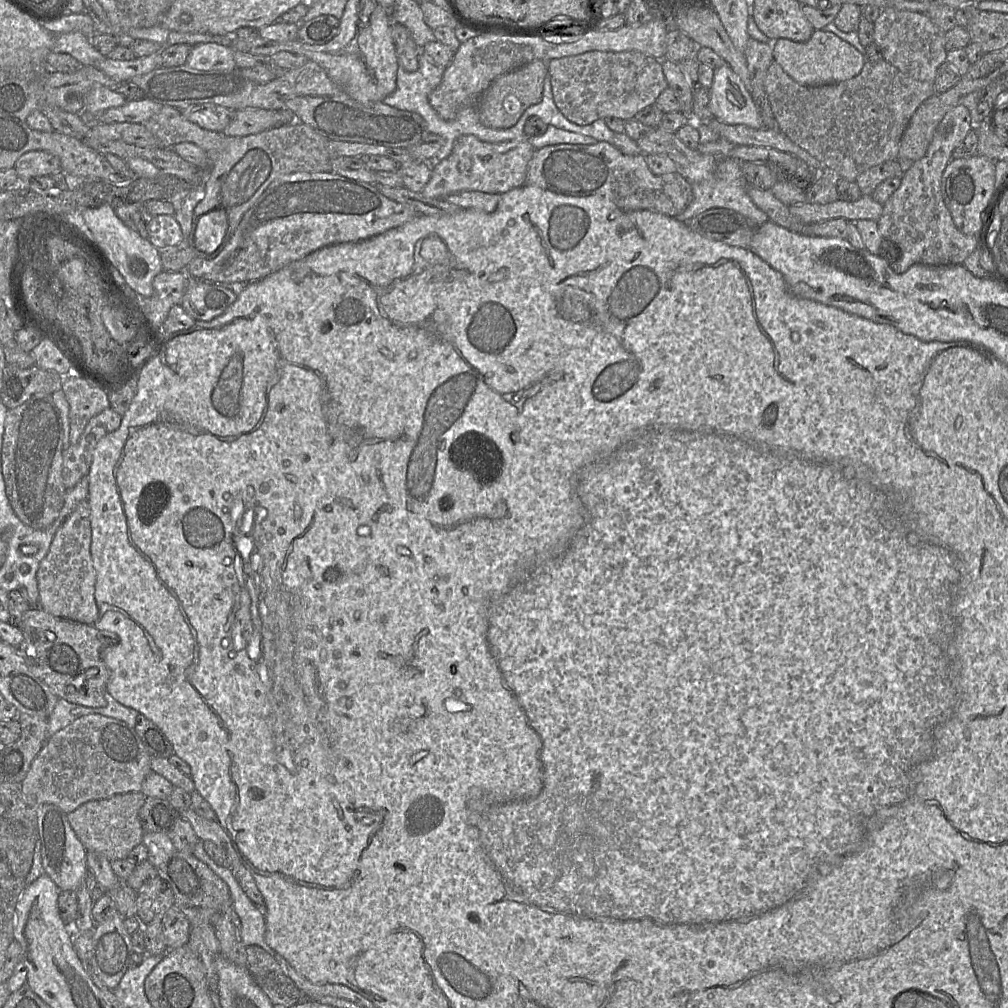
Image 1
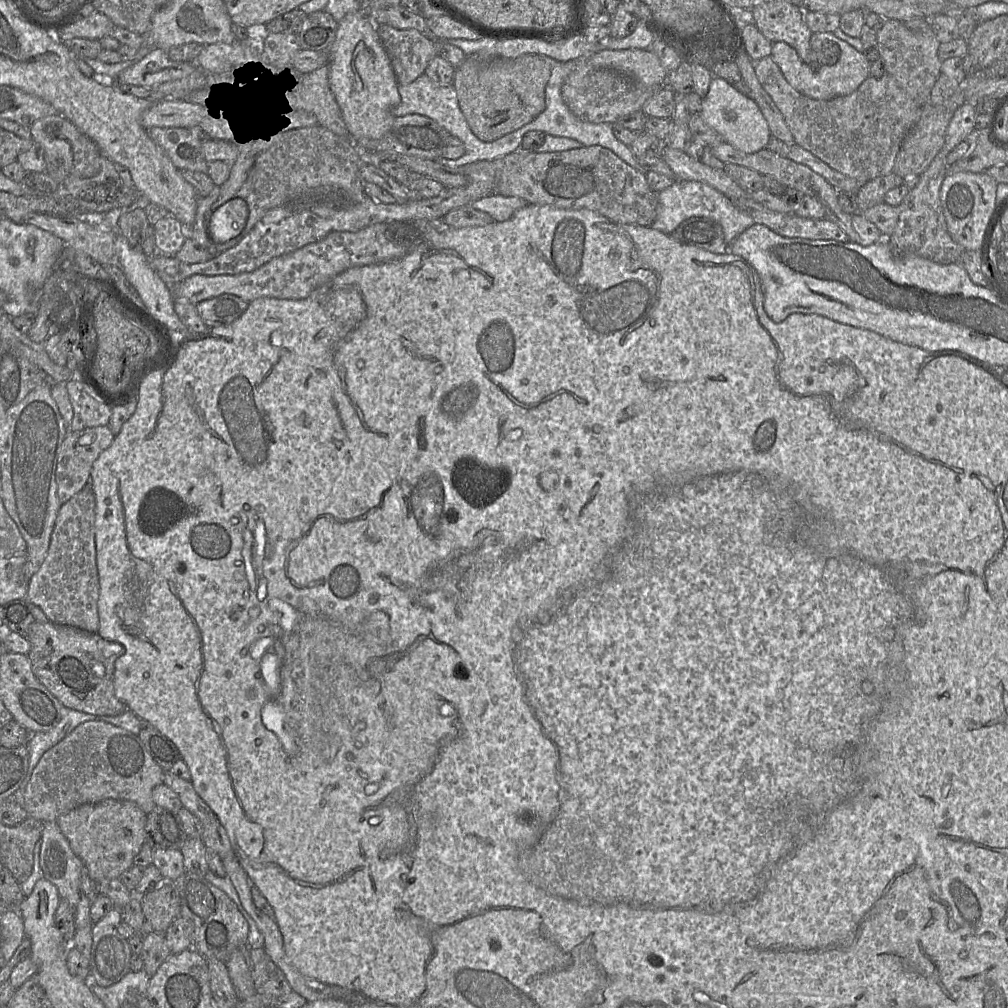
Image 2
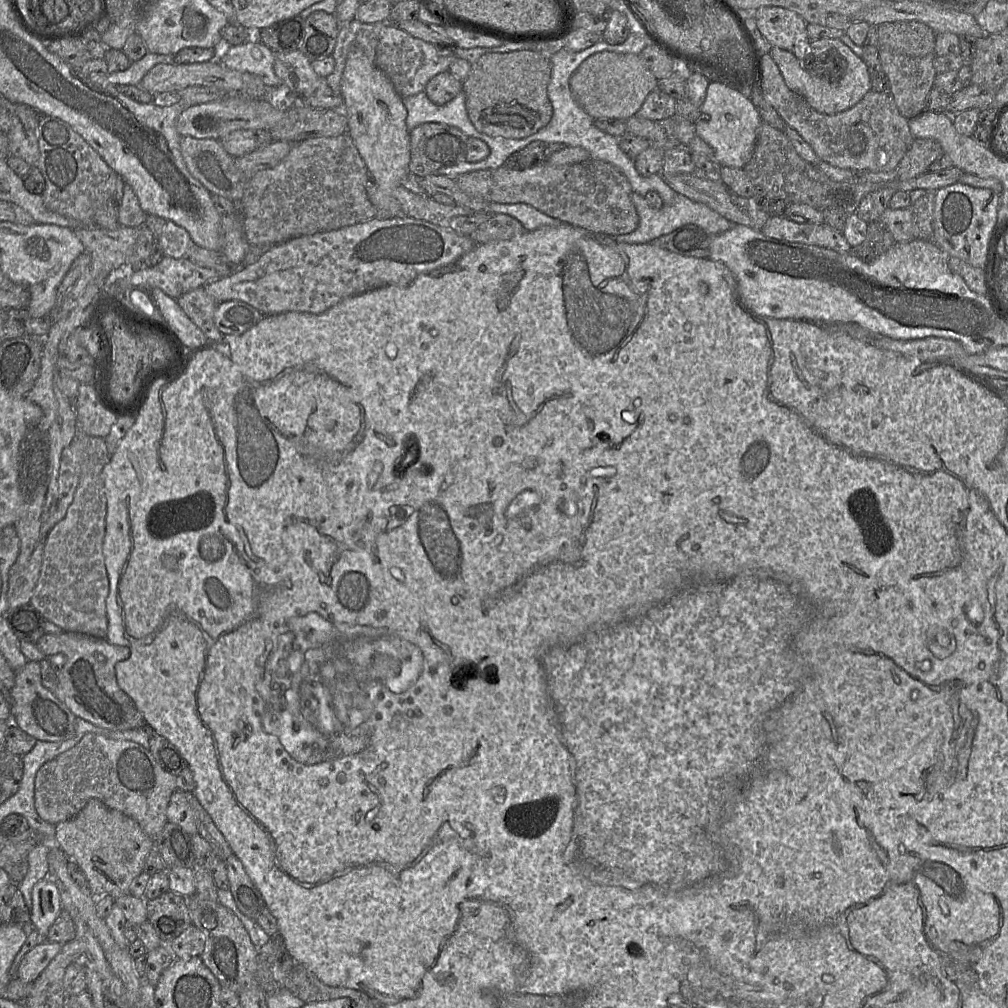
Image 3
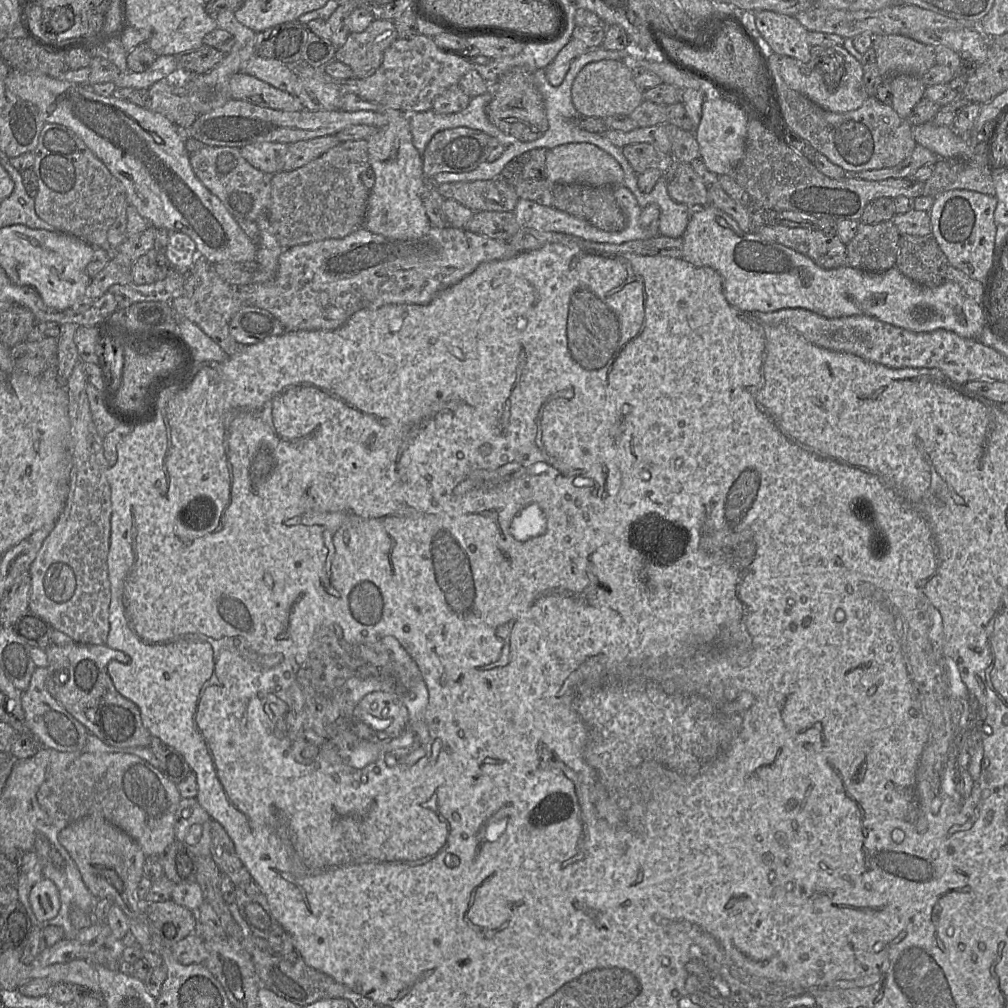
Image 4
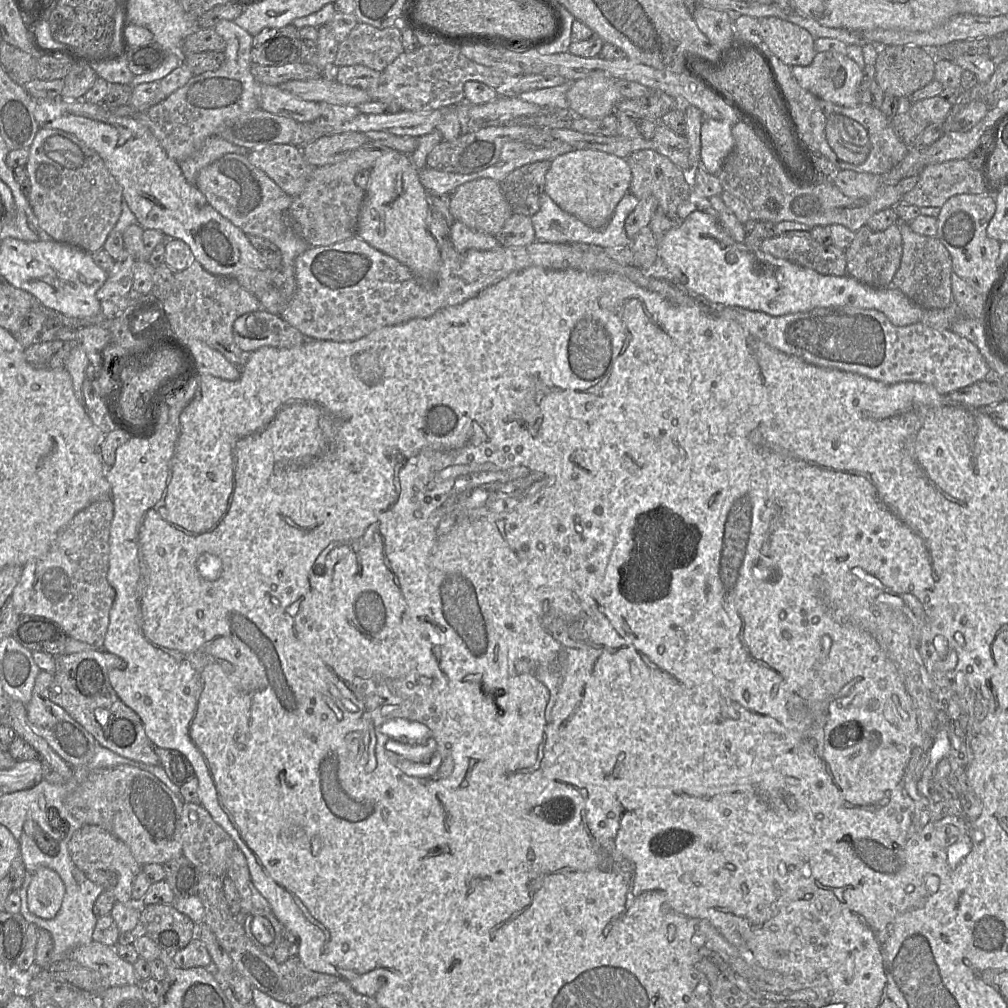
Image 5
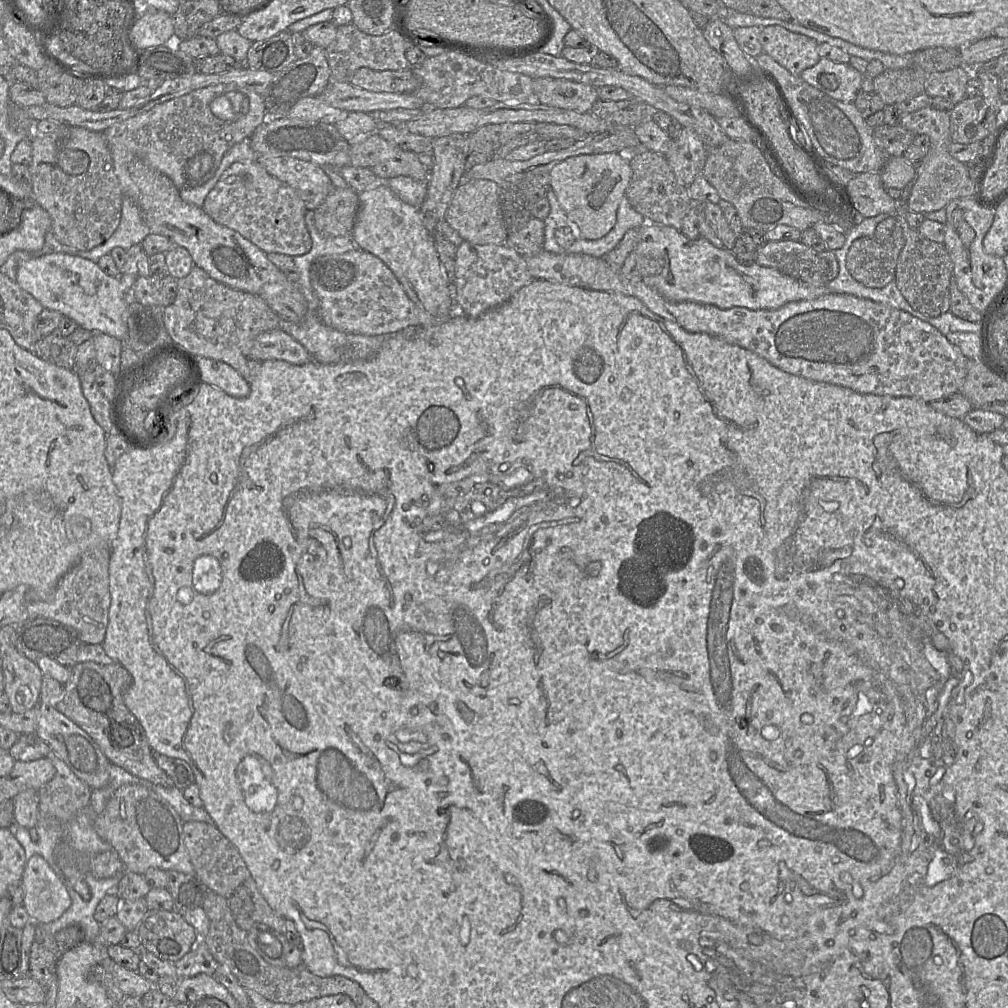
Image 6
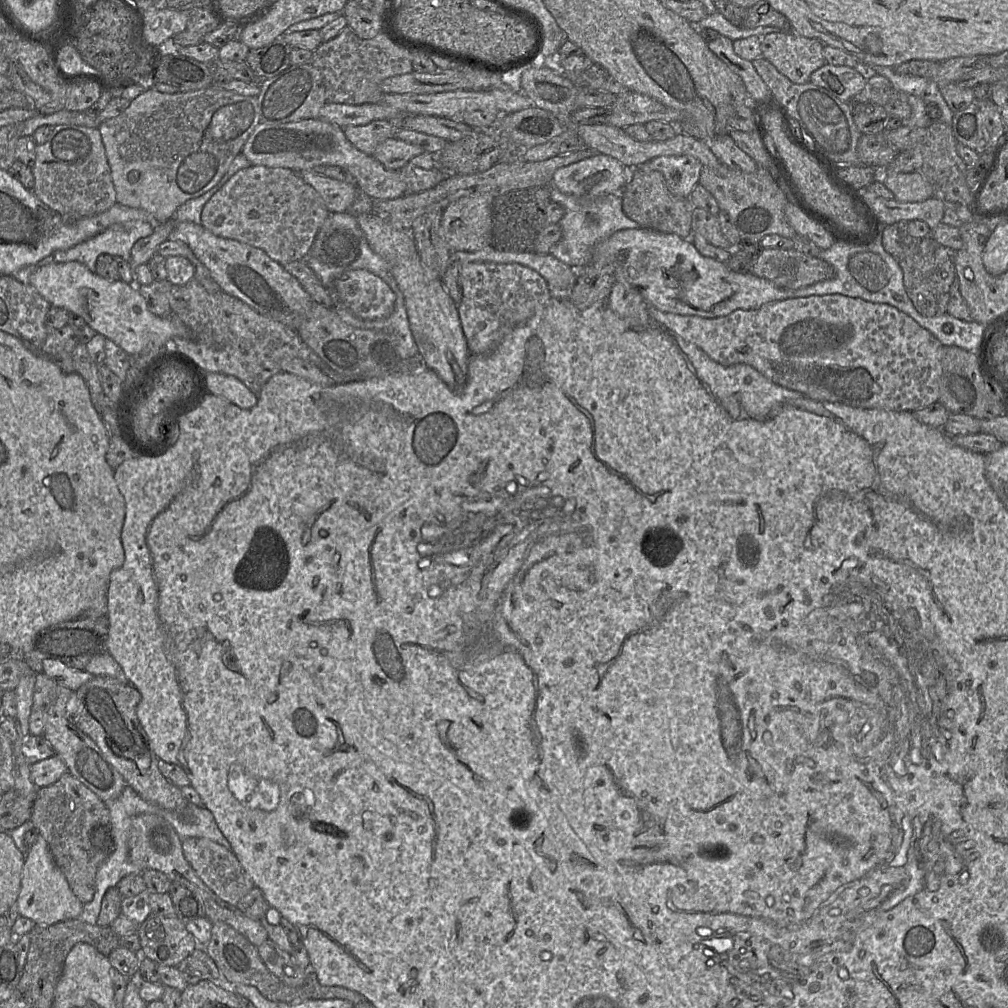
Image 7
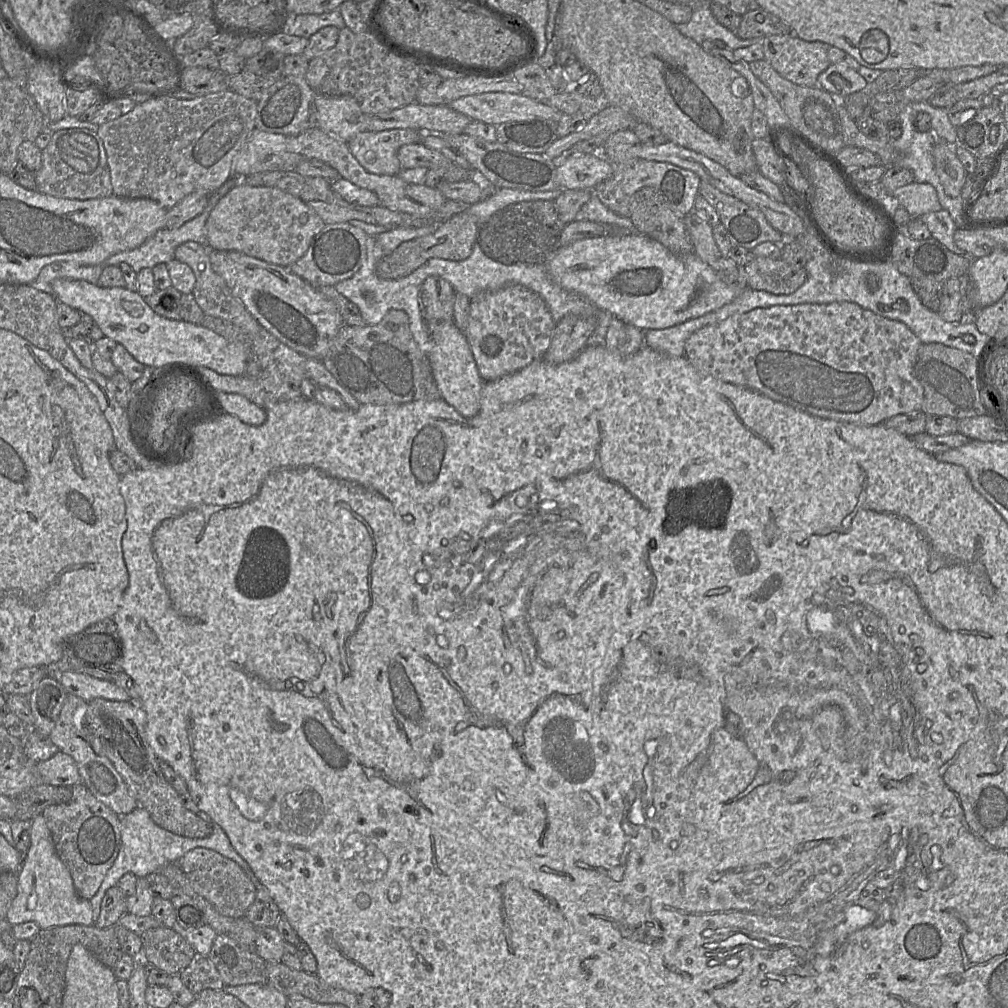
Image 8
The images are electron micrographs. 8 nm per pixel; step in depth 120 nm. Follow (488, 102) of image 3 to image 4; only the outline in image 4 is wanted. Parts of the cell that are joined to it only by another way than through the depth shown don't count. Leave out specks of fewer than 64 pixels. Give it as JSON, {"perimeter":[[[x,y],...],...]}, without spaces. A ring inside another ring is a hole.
{"perimeter":[[[515,66],[492,83],[490,91],[492,100],[486,108],[486,113],[490,122],[502,132],[522,142],[530,142],[542,137],[548,130],[544,101],[533,83],[531,71]]]}

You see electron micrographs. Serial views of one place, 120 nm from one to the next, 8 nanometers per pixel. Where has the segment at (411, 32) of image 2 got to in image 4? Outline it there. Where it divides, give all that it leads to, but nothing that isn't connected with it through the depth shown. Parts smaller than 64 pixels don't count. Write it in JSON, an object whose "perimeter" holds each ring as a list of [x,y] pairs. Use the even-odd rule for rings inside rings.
{"perimeter":[[[417,34],[411,38],[397,38],[383,54],[379,68],[366,78],[335,79],[319,69],[319,78],[329,86],[337,89],[341,94],[353,93],[360,98],[380,104],[384,107],[399,110],[404,113],[424,112],[432,109],[434,99],[450,86],[458,84],[460,78],[469,70],[474,69],[473,63],[464,58],[440,49],[432,38]]]}

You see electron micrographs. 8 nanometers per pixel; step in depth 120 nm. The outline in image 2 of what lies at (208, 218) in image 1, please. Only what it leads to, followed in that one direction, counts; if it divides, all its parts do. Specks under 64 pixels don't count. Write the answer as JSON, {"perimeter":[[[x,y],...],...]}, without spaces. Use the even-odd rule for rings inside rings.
{"perimeter":[[[319,125],[292,129],[241,144],[228,179],[218,187],[219,195],[215,202],[226,205],[212,213],[209,223],[209,236],[216,244],[216,251],[226,251],[237,245],[266,212],[305,191],[322,186],[337,186],[348,192],[362,193],[364,181],[360,177],[361,164],[362,152],[351,138],[339,136]]]}

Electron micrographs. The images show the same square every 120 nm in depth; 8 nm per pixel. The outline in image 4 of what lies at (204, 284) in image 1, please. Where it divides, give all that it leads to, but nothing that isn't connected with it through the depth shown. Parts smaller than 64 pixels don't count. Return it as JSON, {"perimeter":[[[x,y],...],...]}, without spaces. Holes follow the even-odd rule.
{"perimeter":[[[243,305],[229,323],[230,334],[239,345],[256,344],[266,337],[281,335],[286,330],[269,311],[254,305]]]}

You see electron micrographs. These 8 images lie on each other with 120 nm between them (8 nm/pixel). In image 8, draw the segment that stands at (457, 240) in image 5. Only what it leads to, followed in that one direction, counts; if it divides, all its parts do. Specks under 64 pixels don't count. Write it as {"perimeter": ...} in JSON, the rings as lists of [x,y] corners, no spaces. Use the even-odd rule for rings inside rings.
{"perimeter":[[[510,285],[496,291],[484,291],[470,298],[470,313],[465,335],[478,372],[484,381],[495,381],[513,374],[534,361],[545,359],[556,323],[544,301],[536,292],[522,285]]]}

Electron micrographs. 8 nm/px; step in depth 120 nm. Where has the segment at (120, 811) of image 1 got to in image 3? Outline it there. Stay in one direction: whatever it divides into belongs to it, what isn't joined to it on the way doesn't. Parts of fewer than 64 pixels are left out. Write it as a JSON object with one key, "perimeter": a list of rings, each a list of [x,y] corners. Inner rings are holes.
{"perimeter":[[[90,799],[76,816],[56,824],[55,838],[64,853],[83,870],[95,898],[110,895],[114,899],[130,893],[131,883],[144,872],[146,857],[153,849],[153,840],[134,819],[107,807],[98,799]]]}

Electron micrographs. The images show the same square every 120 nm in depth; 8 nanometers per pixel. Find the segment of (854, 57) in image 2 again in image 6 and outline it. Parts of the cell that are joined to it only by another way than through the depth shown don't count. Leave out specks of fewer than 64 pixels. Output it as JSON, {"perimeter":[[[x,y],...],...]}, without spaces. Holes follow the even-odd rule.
{"perimeter":[[[820,57],[814,66],[801,72],[800,77],[811,86],[844,103],[853,103],[861,88],[863,74],[850,63],[836,63]]]}

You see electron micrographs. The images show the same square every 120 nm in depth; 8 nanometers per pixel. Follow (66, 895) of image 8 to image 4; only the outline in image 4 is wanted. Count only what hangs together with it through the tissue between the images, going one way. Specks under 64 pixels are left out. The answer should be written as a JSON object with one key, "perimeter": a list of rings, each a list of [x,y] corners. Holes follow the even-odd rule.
{"perimeter":[[[42,878],[32,887],[29,901],[36,919],[41,922],[55,918],[60,911],[59,890],[48,878]]]}

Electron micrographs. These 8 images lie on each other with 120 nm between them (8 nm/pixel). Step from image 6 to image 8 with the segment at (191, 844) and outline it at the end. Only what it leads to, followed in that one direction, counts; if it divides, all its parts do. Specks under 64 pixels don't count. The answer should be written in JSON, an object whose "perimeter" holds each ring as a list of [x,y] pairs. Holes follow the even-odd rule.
{"perimeter":[[[196,847],[187,852],[178,863],[195,892],[207,899],[221,915],[245,917],[255,900],[257,888],[236,862],[214,850]]]}

